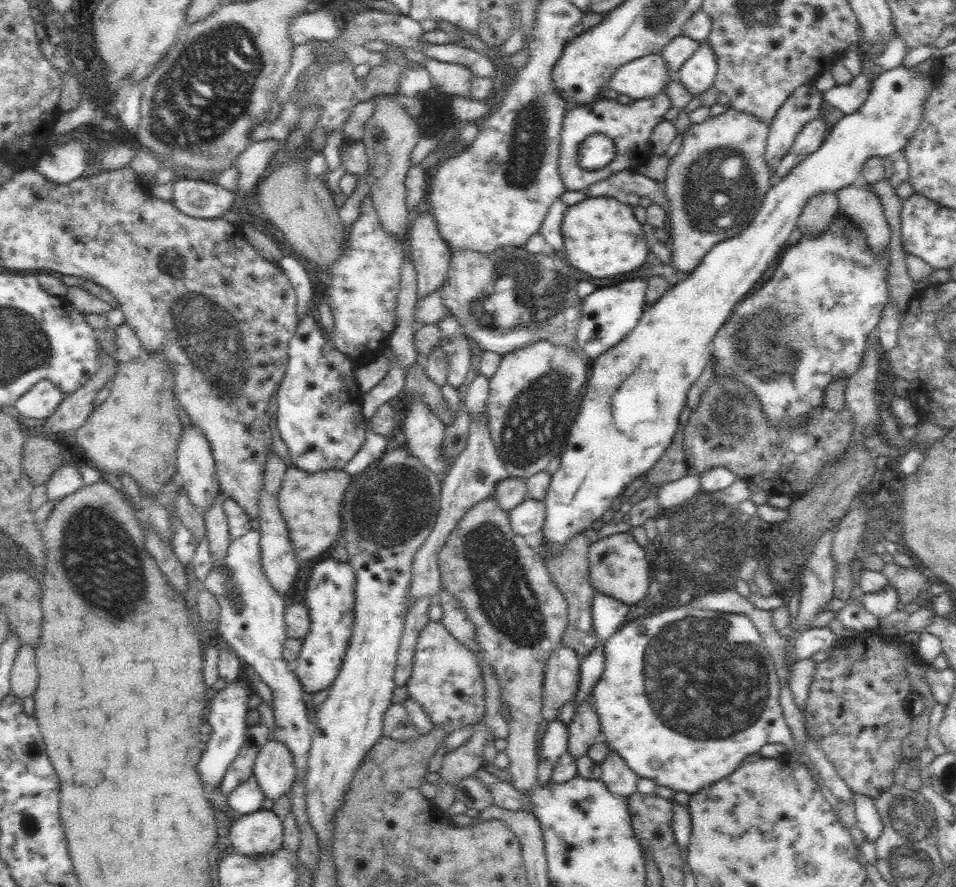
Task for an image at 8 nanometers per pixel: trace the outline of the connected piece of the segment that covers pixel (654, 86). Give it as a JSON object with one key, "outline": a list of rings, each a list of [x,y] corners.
{"outline":[[[654,53],[623,64],[612,75],[609,89],[634,99],[653,97],[666,91],[670,80],[664,58],[661,53]]]}

